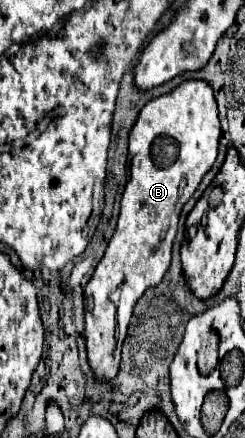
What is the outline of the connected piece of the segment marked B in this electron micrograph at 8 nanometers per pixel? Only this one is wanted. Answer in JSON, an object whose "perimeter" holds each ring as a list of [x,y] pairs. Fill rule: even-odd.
{"perimeter":[[[182,81],[172,93],[166,93],[166,95],[160,95],[148,101],[136,125],[132,127],[130,147],[128,147],[130,149],[128,183],[126,183],[126,189],[120,201],[120,217],[118,217],[116,233],[108,241],[104,257],[100,259],[94,275],[84,287],[84,339],[86,339],[86,355],[88,355],[90,369],[94,373],[94,379],[106,379],[106,381],[114,379],[118,373],[118,363],[120,363],[120,359],[114,359],[112,355],[116,349],[116,339],[114,339],[116,305],[108,299],[108,293],[122,285],[122,301],[120,301],[118,311],[122,313],[122,337],[124,337],[136,301],[142,297],[142,293],[148,287],[158,285],[170,267],[172,241],[174,241],[176,227],[178,227],[178,215],[184,203],[190,199],[190,195],[200,185],[202,177],[212,169],[216,155],[218,155],[218,139],[220,139],[218,107],[216,107],[214,91],[206,81]],[[182,181],[186,181],[184,191],[180,191]]]}

